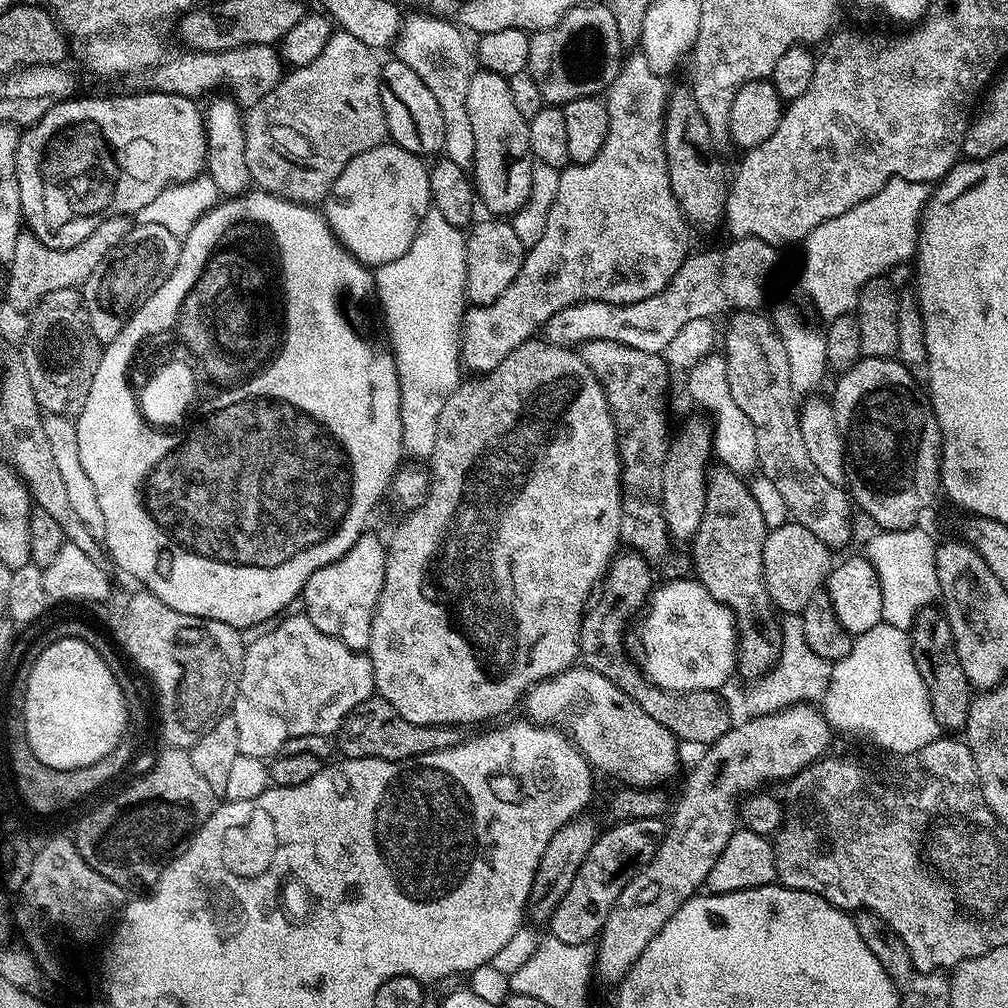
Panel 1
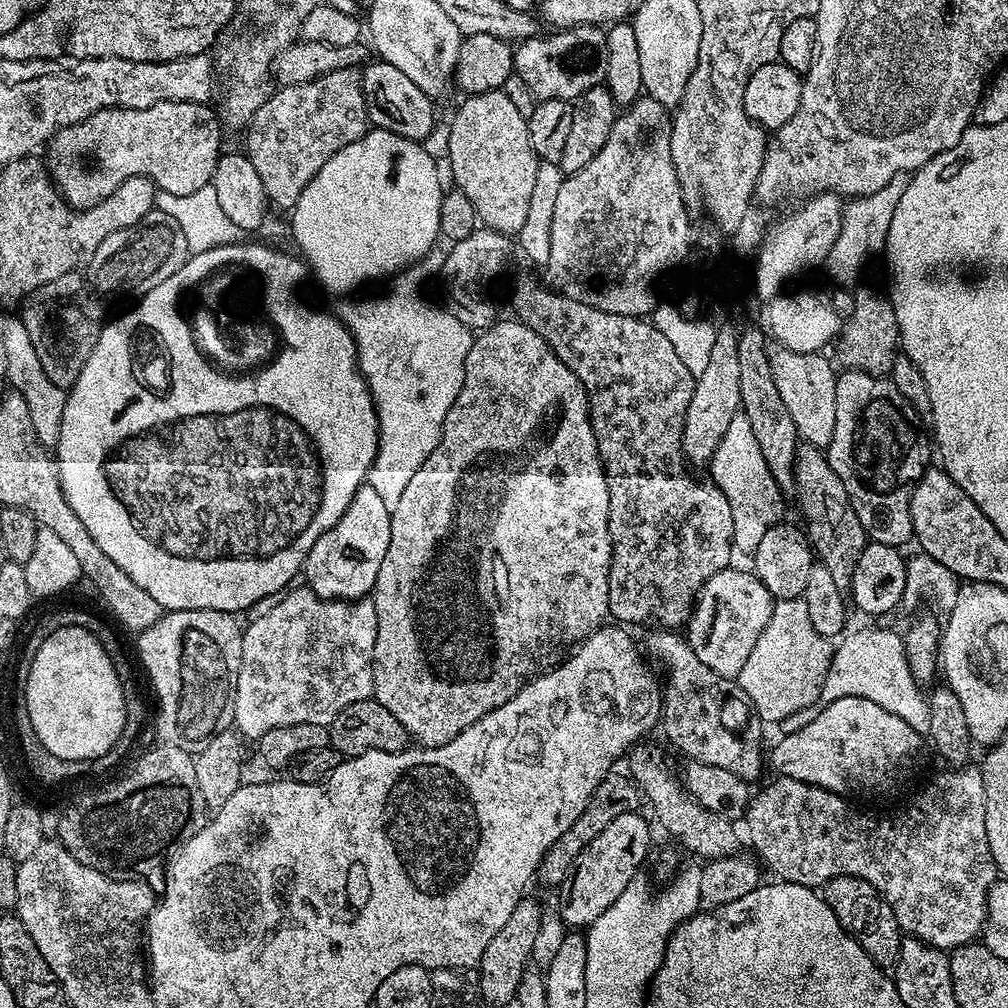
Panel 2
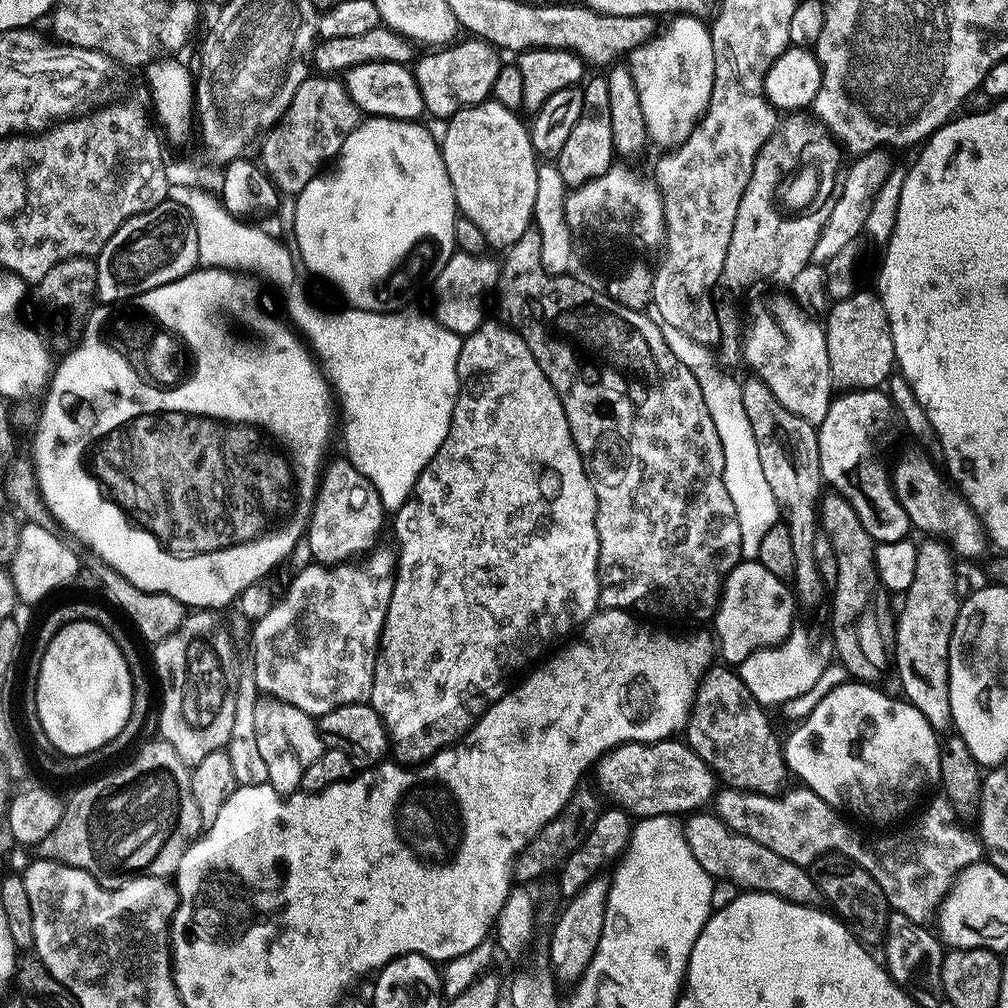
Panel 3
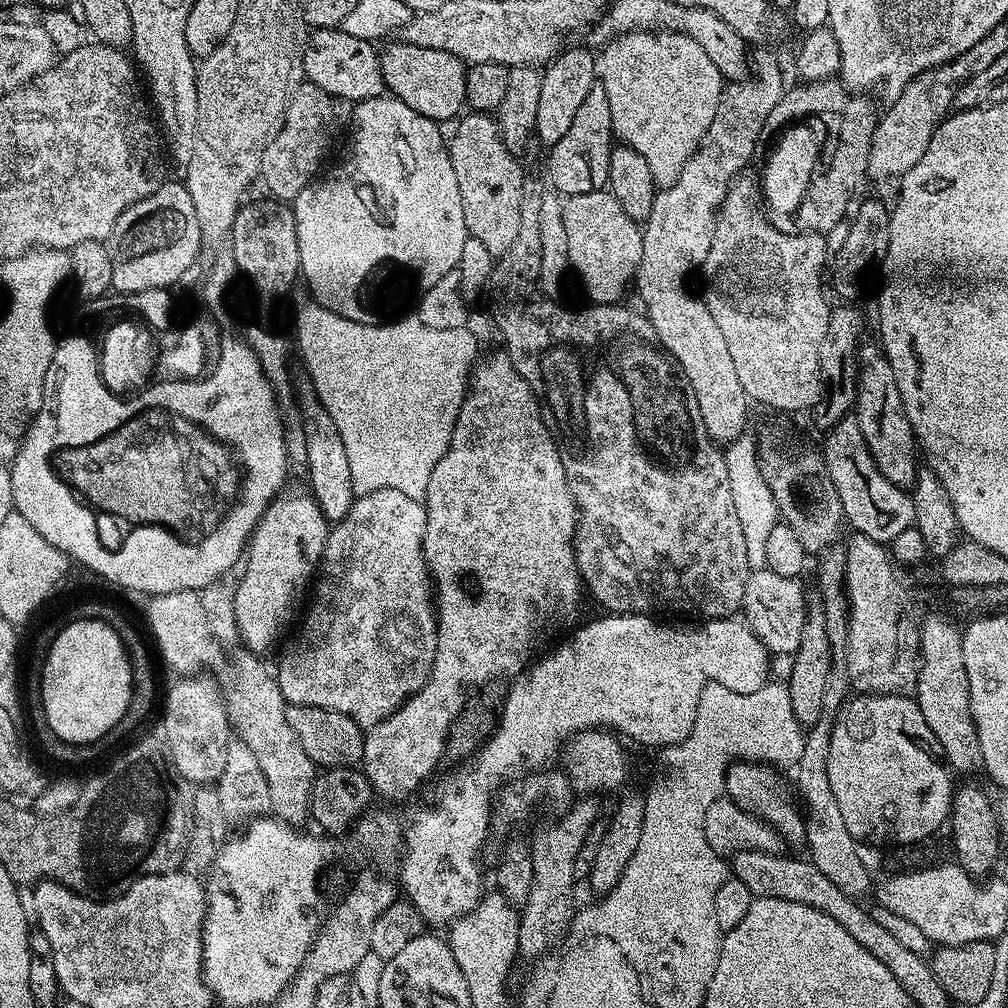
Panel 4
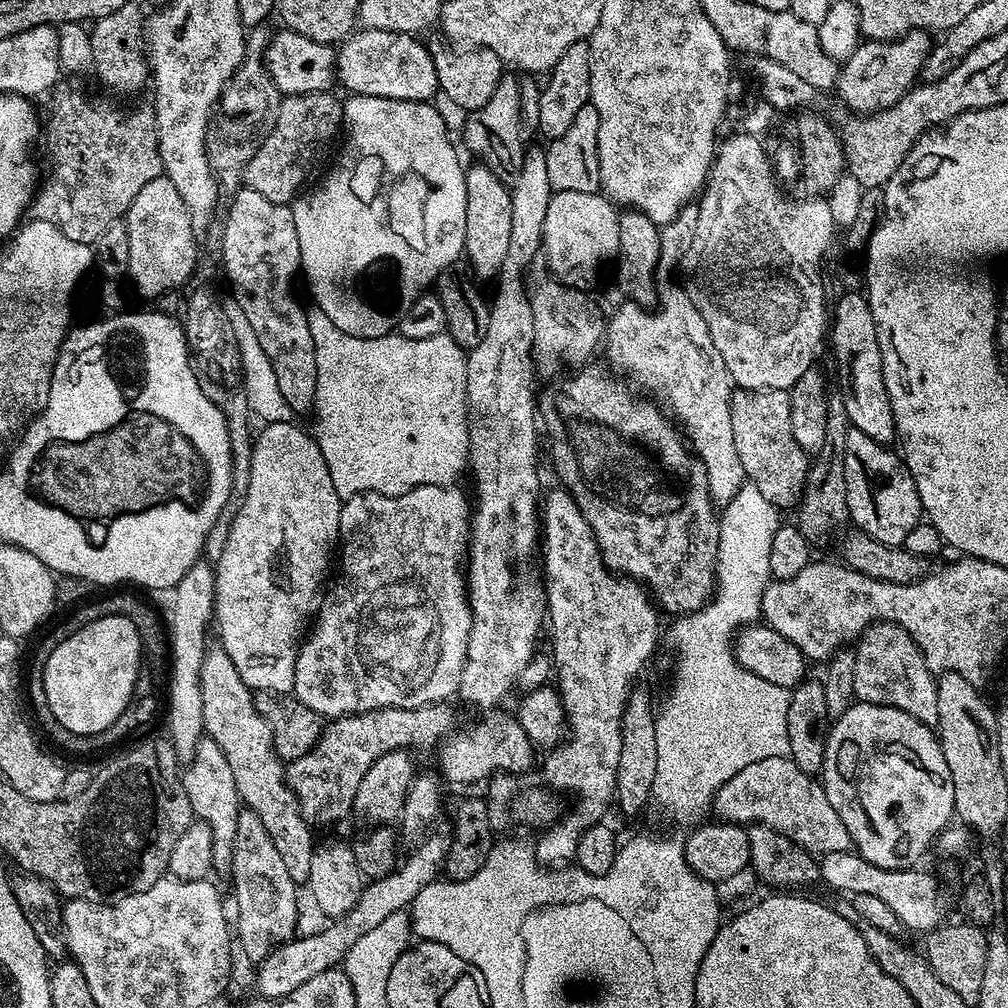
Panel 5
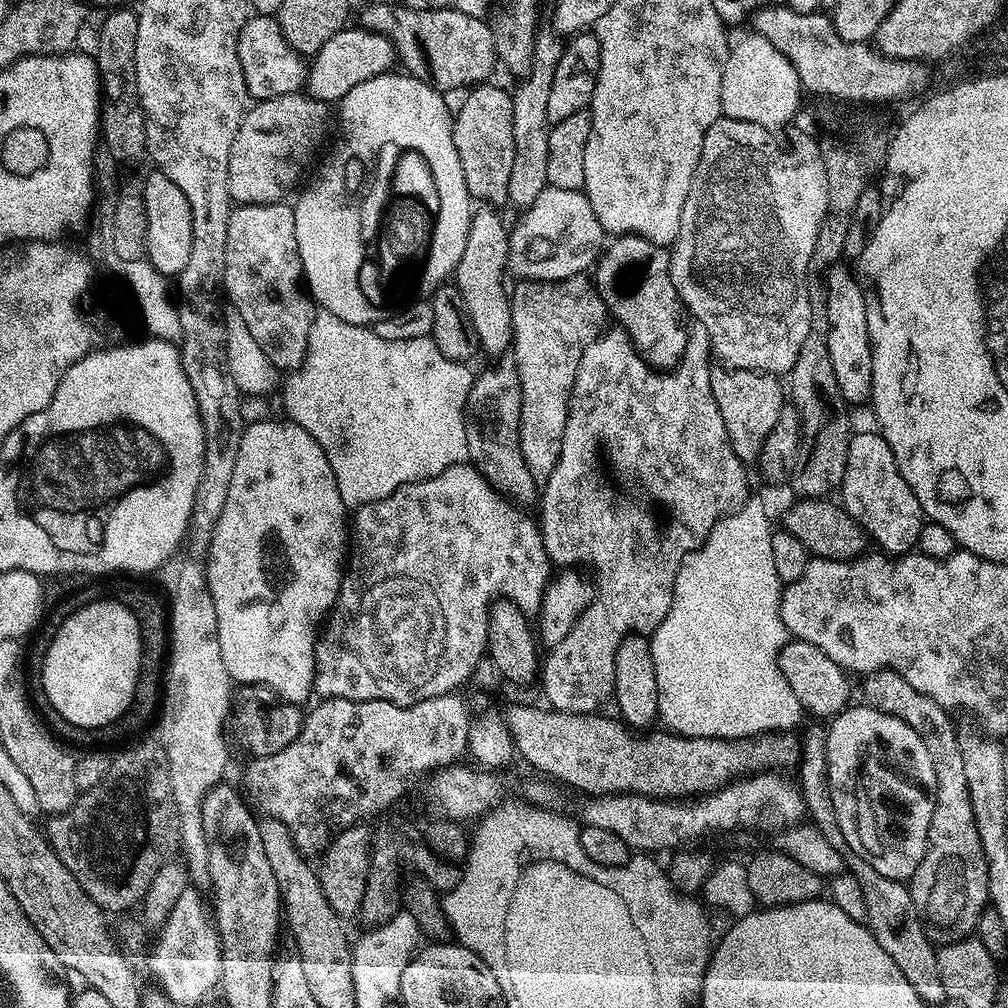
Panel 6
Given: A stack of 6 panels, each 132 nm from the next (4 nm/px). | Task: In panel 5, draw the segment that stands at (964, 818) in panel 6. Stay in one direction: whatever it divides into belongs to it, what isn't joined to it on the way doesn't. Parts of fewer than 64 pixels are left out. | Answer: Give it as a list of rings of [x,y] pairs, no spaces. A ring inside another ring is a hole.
[[[873,622],[854,644],[853,694],[859,703],[890,706],[918,718],[931,729],[938,722],[937,677],[926,666],[922,650],[897,624]]]

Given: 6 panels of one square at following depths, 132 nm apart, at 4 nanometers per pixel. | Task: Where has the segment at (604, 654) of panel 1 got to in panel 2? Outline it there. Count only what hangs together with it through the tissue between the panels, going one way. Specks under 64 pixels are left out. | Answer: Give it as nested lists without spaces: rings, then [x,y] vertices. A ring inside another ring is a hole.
[[[652,630],[647,651],[664,660],[668,680],[662,684],[662,729],[668,740],[692,762],[722,766],[738,778],[755,782],[766,768],[762,721],[745,690],[733,677],[714,674],[706,662],[698,662],[687,639],[676,630]]]

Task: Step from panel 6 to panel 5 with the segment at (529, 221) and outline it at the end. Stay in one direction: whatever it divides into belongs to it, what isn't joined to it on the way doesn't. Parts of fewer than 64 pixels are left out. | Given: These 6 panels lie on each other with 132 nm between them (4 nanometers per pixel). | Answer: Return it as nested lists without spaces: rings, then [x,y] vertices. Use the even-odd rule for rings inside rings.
[[[553,192],[550,206],[546,206],[543,259],[558,280],[573,286],[588,286],[596,276],[600,264],[615,257],[618,250],[618,222],[620,217],[611,200],[603,194],[574,194]]]

